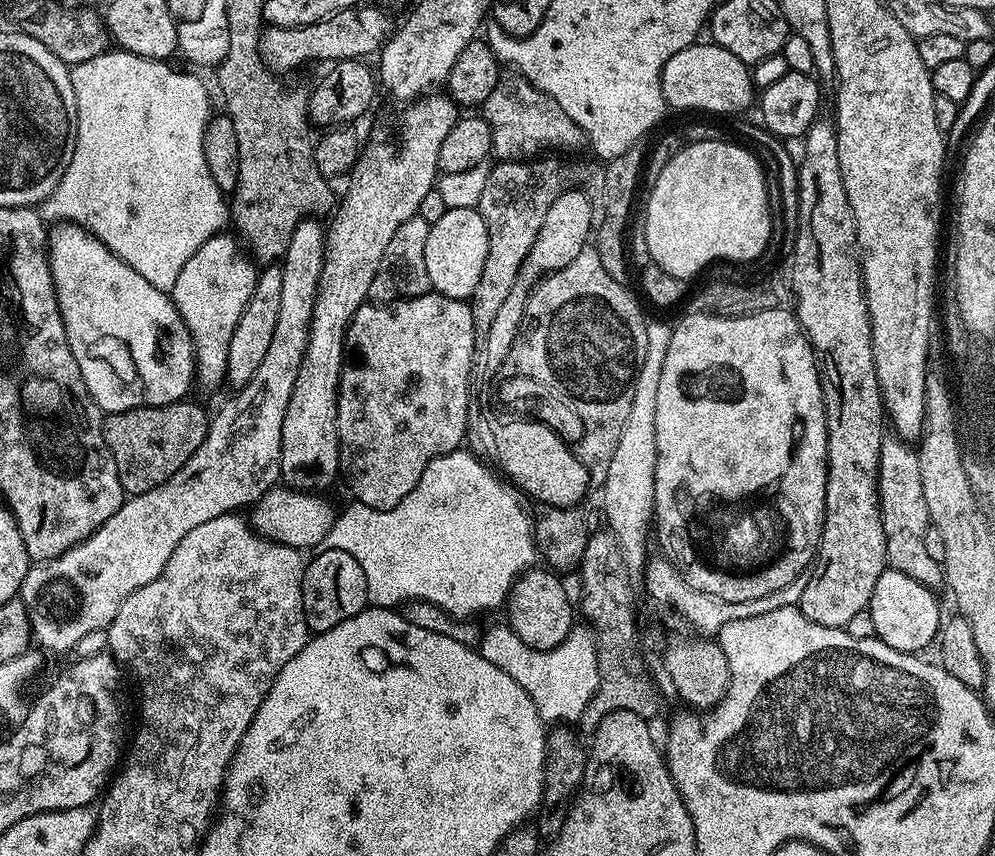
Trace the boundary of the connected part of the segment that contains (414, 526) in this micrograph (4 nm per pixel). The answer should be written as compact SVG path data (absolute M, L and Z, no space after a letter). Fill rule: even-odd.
M468 450L434 458L426 470L422 470L418 486L414 486L398 506L380 512L352 502L341 516L339 513L333 519L319 547L337 548L353 556L358 566L362 566L362 574L366 574L368 604L377 608L395 609L411 601L424 601L452 618L474 618L470 616L503 609L516 577L537 563L538 540L534 535L533 517L528 517L527 510L520 505L521 497L487 466L481 457Z

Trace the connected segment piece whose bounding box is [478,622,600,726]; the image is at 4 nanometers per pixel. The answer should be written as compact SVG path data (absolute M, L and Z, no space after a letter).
M500 622L493 628L483 629L478 640L478 650L486 662L510 674L510 678L514 678L514 682L518 682L518 686L530 694L545 725L572 726L579 721L600 685L596 633L591 627L583 627L573 627L572 633L550 650L534 650L526 646L526 642L522 642L522 638L518 638L518 634L514 634L507 623Z

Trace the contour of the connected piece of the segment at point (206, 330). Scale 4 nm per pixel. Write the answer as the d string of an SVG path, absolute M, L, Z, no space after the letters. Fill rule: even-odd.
M221 234L202 242L202 246L194 250L194 258L190 258L186 266L182 266L182 274L178 274L178 282L174 282L170 290L172 302L176 305L186 330L190 330L192 335L192 345L196 351L195 383L199 387L201 384L208 392L225 383L226 350L230 350L230 334L234 334L234 326L238 326L238 318L242 318L242 310L246 310L246 302L250 302L250 294L258 275L257 269L248 265L249 253L242 247L241 241L235 235L232 236Z

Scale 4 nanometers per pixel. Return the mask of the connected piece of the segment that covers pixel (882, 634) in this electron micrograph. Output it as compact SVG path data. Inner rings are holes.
M885 570L874 586L872 601L866 609L874 618L875 639L886 642L886 646L899 652L923 653L923 648L937 639L942 623L936 595L928 585L919 584L906 574Z

